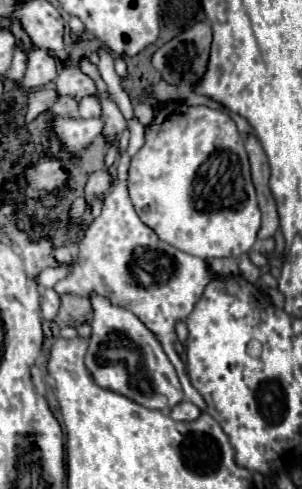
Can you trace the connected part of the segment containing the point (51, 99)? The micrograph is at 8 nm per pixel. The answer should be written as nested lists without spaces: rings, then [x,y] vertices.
[[[42,87],[36,91],[28,91],[28,111],[26,111],[26,121],[34,121],[40,113],[48,111],[58,99],[58,93],[52,87]]]

